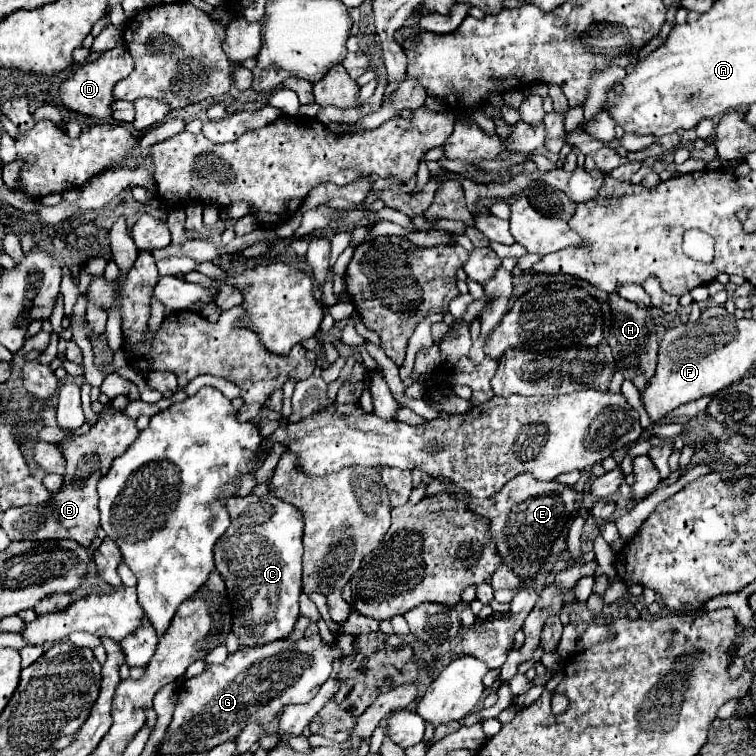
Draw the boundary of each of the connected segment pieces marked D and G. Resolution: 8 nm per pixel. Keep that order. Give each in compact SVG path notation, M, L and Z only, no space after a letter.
M124 46L102 52L96 60L78 66L76 72L62 82L60 92L58 92L60 100L64 102L64 106L68 110L82 112L82 114L88 114L88 116L94 116L94 118L100 118L102 122L106 122L112 116L112 102L114 102L112 88L116 86L118 80L126 78L132 70L134 70L134 60Z
M320 634L304 636L296 642L292 640L274 640L264 646L254 648L242 648L232 654L228 654L224 664L210 664L200 676L194 676L186 680L180 686L180 694L176 700L176 710L172 724L166 732L164 742L160 744L160 754L180 754L180 752L208 752L210 748L218 746L220 742L226 742L230 738L236 738L242 728L250 722L262 722L262 728L268 734L274 734L274 718L286 704L302 704L314 698L322 682L326 682L332 674L332 664L342 656L342 650L334 642L326 644L322 642Z

